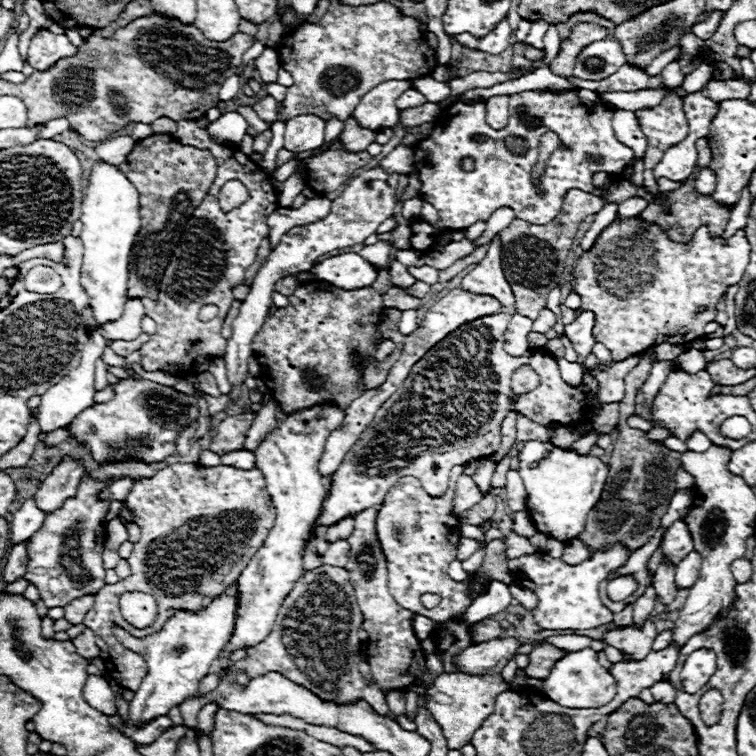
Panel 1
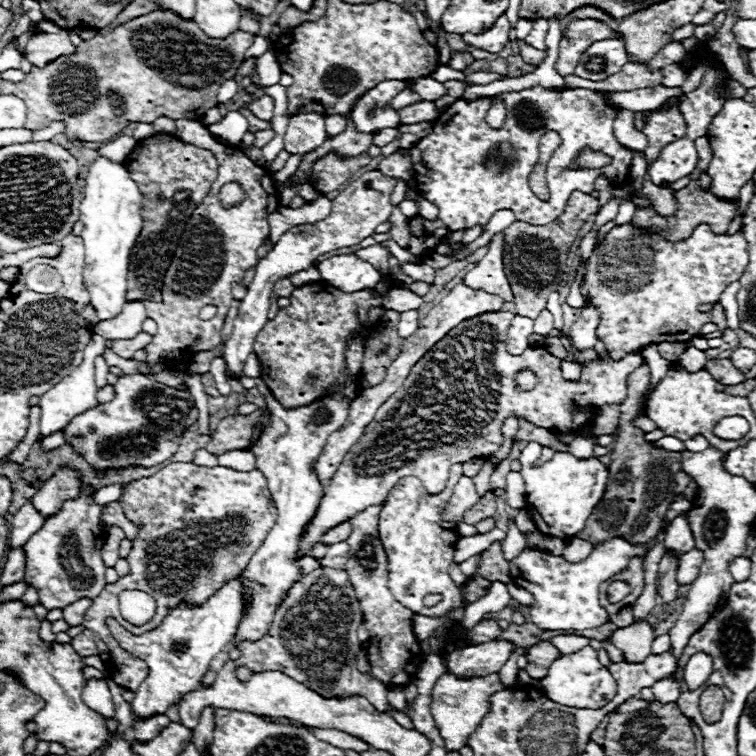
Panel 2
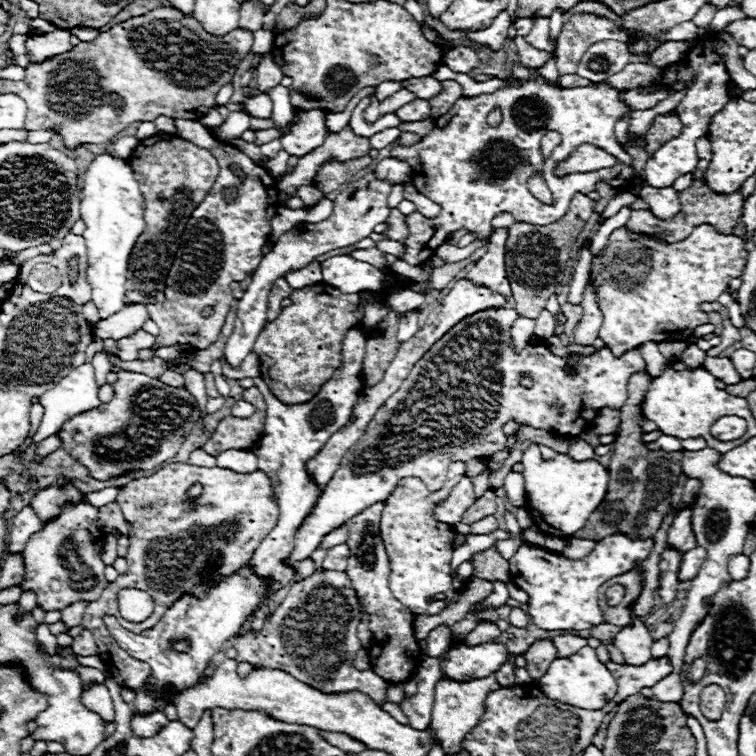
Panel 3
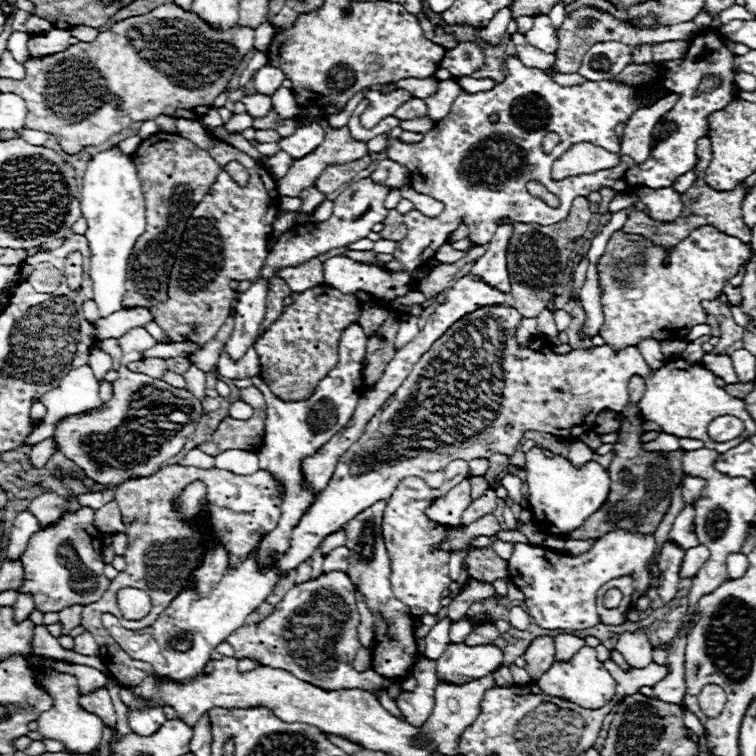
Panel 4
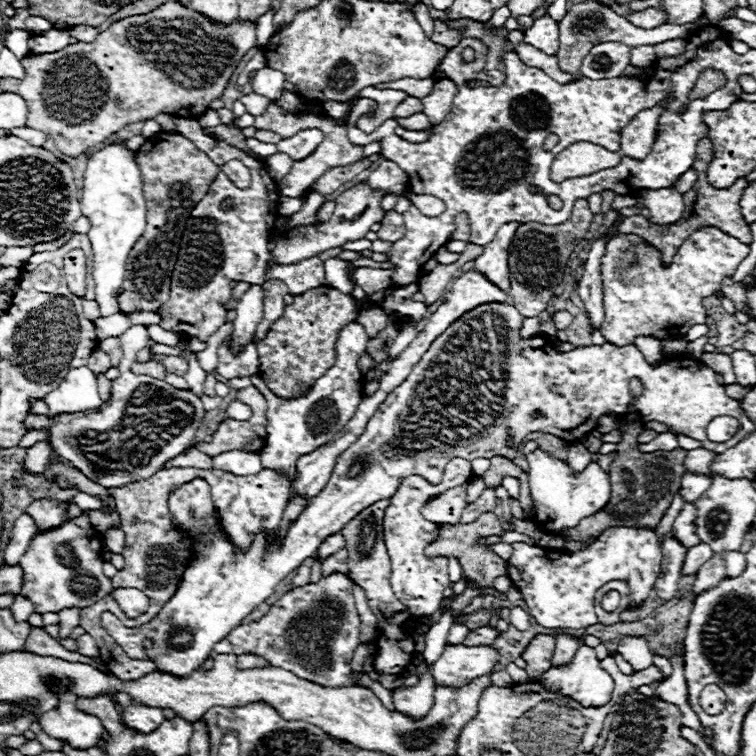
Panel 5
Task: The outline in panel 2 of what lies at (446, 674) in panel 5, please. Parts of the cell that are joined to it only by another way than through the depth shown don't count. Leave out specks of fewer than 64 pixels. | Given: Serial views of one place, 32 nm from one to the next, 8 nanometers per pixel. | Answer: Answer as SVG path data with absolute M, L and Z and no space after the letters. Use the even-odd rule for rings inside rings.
M492 640L476 646L466 646L458 652L452 652L448 660L450 674L456 676L488 676L500 672L510 654L514 652L512 642Z

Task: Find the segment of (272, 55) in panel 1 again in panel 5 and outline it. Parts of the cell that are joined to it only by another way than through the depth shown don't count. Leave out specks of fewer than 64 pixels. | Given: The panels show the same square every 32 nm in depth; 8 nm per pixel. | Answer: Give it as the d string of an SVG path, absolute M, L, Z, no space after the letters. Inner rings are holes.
M264 66L262 70L256 70L252 76L252 90L256 94L268 96L270 100L280 96L280 90L284 88L284 74L280 70L272 70L268 66Z

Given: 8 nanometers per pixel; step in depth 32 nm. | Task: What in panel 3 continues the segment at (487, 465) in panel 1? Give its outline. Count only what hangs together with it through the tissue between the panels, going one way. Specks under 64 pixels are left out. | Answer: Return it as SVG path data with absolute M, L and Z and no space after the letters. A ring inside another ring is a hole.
M484 468L484 472L482 472L482 474L478 474L478 476L474 476L474 478L472 478L474 492L476 492L476 496L478 496L478 498L480 498L486 490L490 490L488 478L490 478L490 468Z

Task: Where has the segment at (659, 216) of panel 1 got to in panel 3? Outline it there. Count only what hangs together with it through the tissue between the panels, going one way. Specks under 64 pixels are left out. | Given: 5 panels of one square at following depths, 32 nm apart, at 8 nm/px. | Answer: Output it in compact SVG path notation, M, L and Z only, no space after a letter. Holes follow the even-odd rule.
M694 176L694 182L690 184L690 188L686 188L684 192L678 192L678 198L680 198L682 208L680 208L680 212L674 218L660 220L650 210L634 210L632 212L632 218L628 220L628 228L632 232L642 232L642 234L648 234L648 236L656 236L656 238L662 238L662 240L674 244L674 242L680 242L686 236L690 236L692 230L696 228L696 224L706 222L706 224L712 224L712 228L716 232L726 235L734 234L747 240L746 228L741 219L742 196L740 196L740 192L730 194L730 196L716 194L708 186L702 184L702 178L700 176Z

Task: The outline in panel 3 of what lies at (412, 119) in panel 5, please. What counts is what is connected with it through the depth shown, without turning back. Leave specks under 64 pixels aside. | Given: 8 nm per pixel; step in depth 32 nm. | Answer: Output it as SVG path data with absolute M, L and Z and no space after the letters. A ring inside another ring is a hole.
M424 119L416 122L401 122L398 128L402 132L412 132L420 135L421 137L425 136L432 130L434 127L433 119Z

